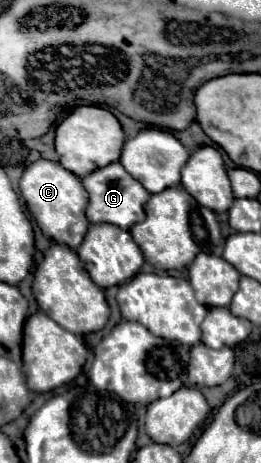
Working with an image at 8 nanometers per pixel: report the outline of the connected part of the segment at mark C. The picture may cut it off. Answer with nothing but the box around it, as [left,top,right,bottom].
[19,160,89,250]

